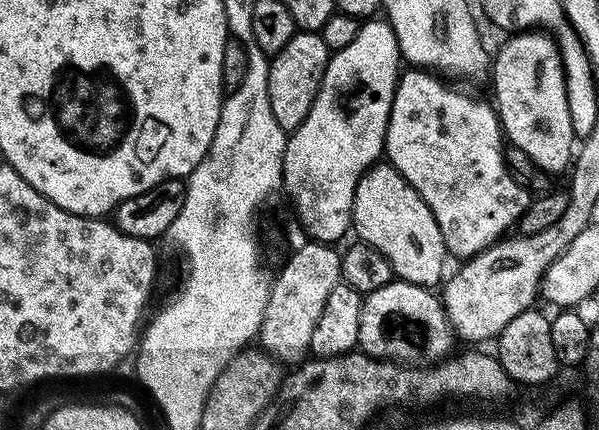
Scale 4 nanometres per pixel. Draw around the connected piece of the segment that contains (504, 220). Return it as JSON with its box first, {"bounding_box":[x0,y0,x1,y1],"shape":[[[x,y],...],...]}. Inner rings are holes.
{"bounding_box":[386,67,529,258],"shape":[[[412,67],[407,71],[404,71],[402,75],[400,75],[399,85],[395,87],[395,93],[393,94],[393,106],[391,107],[389,122],[387,123],[386,159],[403,175],[405,182],[409,182],[409,186],[413,186],[417,190],[417,194],[421,194],[421,198],[425,202],[425,206],[429,206],[433,218],[437,218],[437,226],[441,230],[448,253],[450,253],[452,257],[461,256],[460,258],[476,256],[496,241],[504,239],[504,237],[510,233],[507,231],[509,231],[510,228],[514,229],[516,225],[518,225],[519,219],[523,216],[523,212],[528,208],[529,193],[527,189],[522,188],[522,186],[512,178],[511,172],[507,168],[507,161],[505,159],[505,137],[503,128],[499,124],[499,113],[495,111],[494,107],[492,107],[488,101],[486,104],[485,101],[478,100],[477,97],[470,96],[469,93],[462,92],[459,88],[454,88],[454,86],[459,86],[440,78],[436,73],[417,67]]]}

